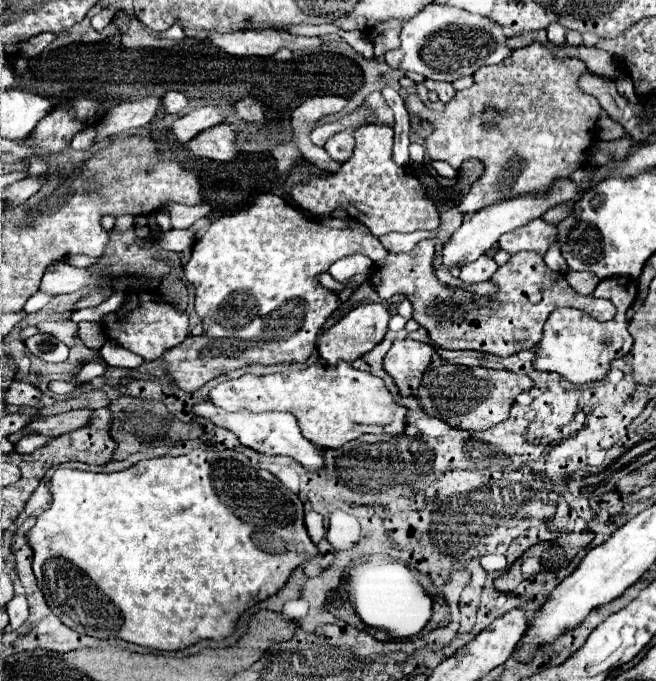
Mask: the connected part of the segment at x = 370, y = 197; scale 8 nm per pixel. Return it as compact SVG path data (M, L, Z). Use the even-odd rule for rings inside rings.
M382 124L360 126L354 132L356 146L352 156L340 164L338 172L328 176L314 176L308 184L298 184L290 190L294 202L316 216L344 210L352 220L362 222L374 236L388 232L414 232L414 230L438 230L440 214L434 202L426 196L426 188L414 176L410 166L398 166L392 160L394 130Z

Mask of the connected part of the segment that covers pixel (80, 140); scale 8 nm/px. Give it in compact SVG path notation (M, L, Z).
M88 128L84 132L80 132L74 140L72 140L72 148L74 150L88 150L96 144L96 130L94 128Z

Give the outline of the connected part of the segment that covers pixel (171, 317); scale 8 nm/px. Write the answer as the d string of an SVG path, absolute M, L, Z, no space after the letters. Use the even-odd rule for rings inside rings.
M132 292L126 294L124 304L102 318L104 334L118 346L142 356L144 360L158 360L166 350L178 346L188 336L188 314L176 310L170 302L154 292ZM144 306L152 306L144 314Z

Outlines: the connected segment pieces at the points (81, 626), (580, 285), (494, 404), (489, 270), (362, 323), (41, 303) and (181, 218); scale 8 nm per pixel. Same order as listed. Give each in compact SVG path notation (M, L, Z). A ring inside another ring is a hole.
M192 450L188 456L178 456L178 458L162 456L162 458L154 458L154 460L142 460L142 462L138 462L138 464L130 466L128 470L114 472L114 474L94 474L94 472L82 472L82 470L60 468L60 470L54 472L50 484L52 484L50 490L52 490L52 498L54 498L54 500L52 500L52 506L50 506L46 512L42 512L42 514L38 516L36 526L34 526L34 528L30 530L30 534L28 534L28 542L30 542L30 546L34 548L34 564L32 564L32 566L34 566L34 576L36 576L38 584L40 584L40 590L44 592L46 602L48 602L48 606L52 608L52 612L54 612L68 628L72 628L72 630L76 630L76 632L80 632L80 634L86 634L86 636L94 636L94 638L122 638L122 640L126 640L126 642L132 642L132 644L138 644L138 646L146 646L146 648L152 648L152 650L160 650L160 652L184 650L184 648L188 648L188 646L192 646L192 644L196 644L196 642L200 642L200 640L216 640L216 642L222 642L222 640L226 640L226 638L232 636L232 632L236 630L236 622L238 622L238 618L240 618L242 612L246 612L248 608L252 608L256 602L262 602L262 600L274 596L282 586L286 586L288 578L292 576L292 572L294 572L302 562L306 562L308 558L316 558L316 556L320 554L318 548L314 546L314 542L310 540L308 532L306 532L306 526L304 526L304 506L302 506L302 502L298 500L298 496L296 496L290 488L286 488L274 474L270 474L268 470L262 470L260 466L252 464L252 462L248 460L248 456L246 456L244 452L240 452L240 450L224 450L224 452L220 452L220 450Z
M568 270L566 272L566 280L572 286L572 290L580 296L588 296L594 292L596 284L600 282L596 276L592 276L592 272L576 272L576 270Z
M444 364L430 368L418 388L418 398L428 416L440 418L454 428L464 430L488 430L494 424L508 418L510 408L520 392L528 392L534 386L532 378L524 374L514 374L510 370L488 370L488 368L468 368L456 364Z
M480 256L478 260L466 264L462 268L462 274L460 274L460 280L464 284L478 284L478 282L486 282L494 276L494 272L498 270L498 264L494 262L494 258L490 256Z
M360 304L358 308L348 312L344 318L340 318L332 328L322 332L322 336L318 338L318 352L332 366L336 366L342 360L354 362L356 358L364 356L376 344L382 342L388 330L388 320L390 320L390 310L384 304Z
M36 292L36 294L24 304L22 310L24 310L26 314L30 314L30 312L38 312L40 308L44 308L44 306L48 304L50 298L52 298L52 296L48 296L48 294L44 294L44 292Z
M168 202L166 210L172 220L172 228L190 228L196 220L208 216L210 206L208 204L198 204L198 206L182 206L176 202Z

